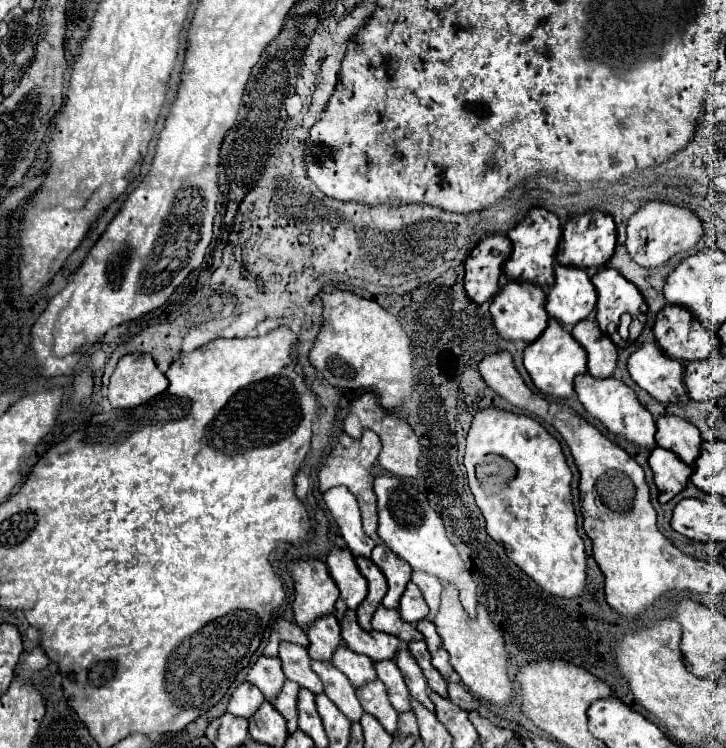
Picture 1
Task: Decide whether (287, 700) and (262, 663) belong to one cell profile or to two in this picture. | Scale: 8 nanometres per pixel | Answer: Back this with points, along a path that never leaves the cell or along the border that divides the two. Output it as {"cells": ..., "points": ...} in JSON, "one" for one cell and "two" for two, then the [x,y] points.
{"cells":"two","points":[[272,703],[277,699],[277,696],[279,695],[279,692],[281,692],[283,684],[286,684],[286,679]]}

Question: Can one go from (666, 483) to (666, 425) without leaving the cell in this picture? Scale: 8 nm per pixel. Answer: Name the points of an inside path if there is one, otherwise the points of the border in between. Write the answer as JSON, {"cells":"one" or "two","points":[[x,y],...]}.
{"cells":"two","points":[[658,447],[674,452],[674,455],[677,455],[685,464],[692,467]]}

